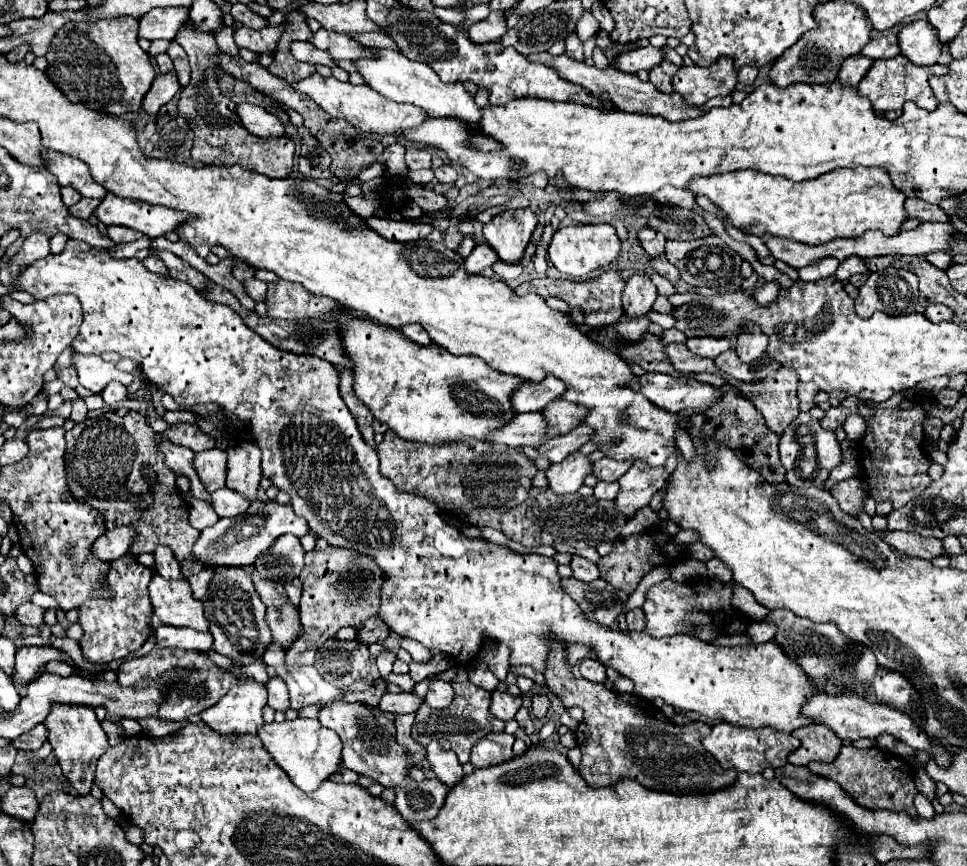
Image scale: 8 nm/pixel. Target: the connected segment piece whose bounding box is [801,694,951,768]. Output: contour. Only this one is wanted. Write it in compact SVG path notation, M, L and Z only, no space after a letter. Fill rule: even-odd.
M817 694L813 698L809 698L803 708L801 708L801 714L803 716L809 716L815 724L825 724L829 726L841 740L857 740L857 738L877 738L879 734L887 732L895 738L899 738L901 742L909 744L911 748L917 748L917 750L927 750L931 754L931 758L935 758L937 764L941 766L949 766L951 764L951 754L941 746L941 744L935 744L927 738L925 730L923 728L917 728L917 724L905 714L905 712L899 712L899 710L893 710L885 704L869 704L867 700L859 698L859 696L829 696L829 694Z

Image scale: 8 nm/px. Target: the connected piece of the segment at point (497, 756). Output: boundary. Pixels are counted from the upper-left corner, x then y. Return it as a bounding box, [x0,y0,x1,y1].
[471,732,529,768]

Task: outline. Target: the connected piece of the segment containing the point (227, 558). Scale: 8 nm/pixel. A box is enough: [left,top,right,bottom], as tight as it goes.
[193,500,311,568]

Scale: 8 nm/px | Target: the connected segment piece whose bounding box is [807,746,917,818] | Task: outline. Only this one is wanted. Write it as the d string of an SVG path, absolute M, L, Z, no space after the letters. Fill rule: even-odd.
M843 746L835 762L813 762L807 766L813 774L825 776L829 780L835 780L859 806L877 810L885 808L891 812L907 812L909 816L917 816L913 798L917 794L915 782L913 782L913 768L907 760L895 756L893 752L885 752L881 748L867 748L857 750L855 746Z

